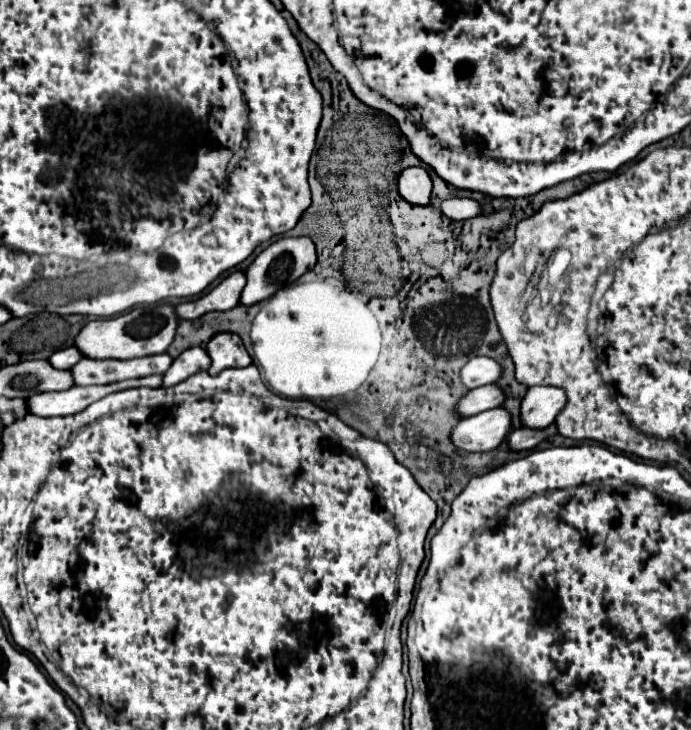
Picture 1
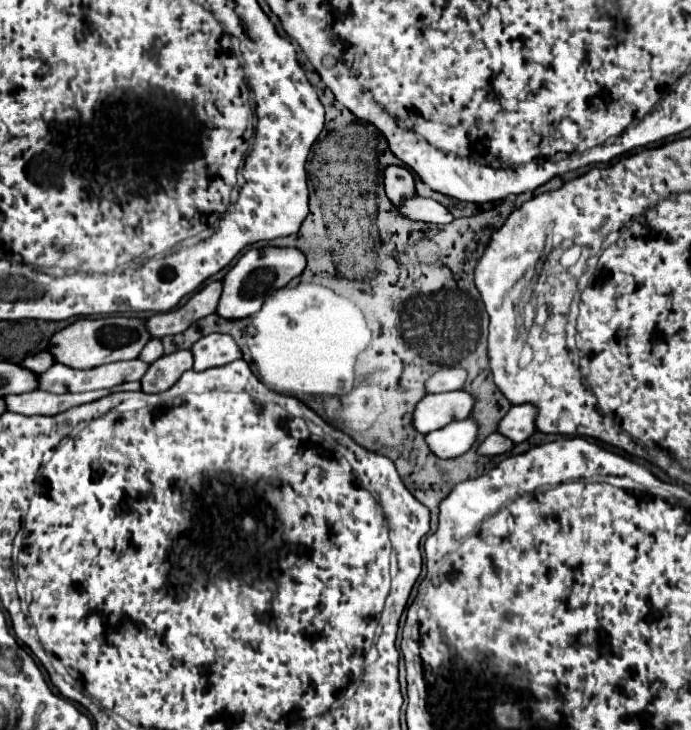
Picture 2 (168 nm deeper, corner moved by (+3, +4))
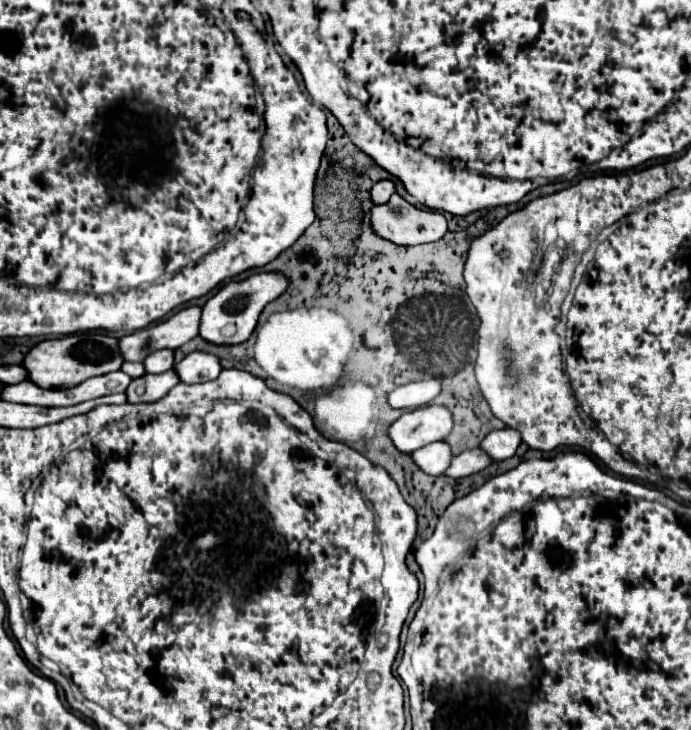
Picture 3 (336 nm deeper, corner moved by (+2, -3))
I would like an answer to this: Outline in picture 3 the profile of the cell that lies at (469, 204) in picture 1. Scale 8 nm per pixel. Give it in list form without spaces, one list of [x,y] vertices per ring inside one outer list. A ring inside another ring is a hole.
[[[392,194],[392,198],[382,206],[372,206],[370,226],[376,236],[380,236],[388,242],[394,242],[398,246],[416,246],[416,244],[424,244],[424,242],[436,242],[446,234],[446,218],[440,212],[420,210],[420,208],[408,204],[398,194]]]

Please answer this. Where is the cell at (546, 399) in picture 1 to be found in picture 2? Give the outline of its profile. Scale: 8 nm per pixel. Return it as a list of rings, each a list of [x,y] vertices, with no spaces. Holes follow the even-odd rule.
[[[531,403],[513,405],[505,419],[499,423],[499,433],[509,437],[515,443],[527,441],[535,433],[535,419],[537,419],[537,407]]]

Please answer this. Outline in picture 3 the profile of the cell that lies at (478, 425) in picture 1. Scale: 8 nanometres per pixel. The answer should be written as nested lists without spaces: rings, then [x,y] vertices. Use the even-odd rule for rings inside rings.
[[[434,442],[434,444],[428,444],[416,452],[410,454],[414,464],[430,474],[430,476],[440,476],[444,474],[446,466],[450,464],[452,460],[452,454],[450,454],[450,446],[446,446],[446,442]]]

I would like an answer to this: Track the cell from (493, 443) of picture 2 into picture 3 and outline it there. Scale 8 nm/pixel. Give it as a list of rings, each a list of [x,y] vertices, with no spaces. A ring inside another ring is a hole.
[[[474,448],[474,450],[454,456],[444,474],[450,478],[464,478],[464,476],[484,470],[488,464],[490,464],[490,458],[486,458],[486,454],[482,454],[482,450]]]

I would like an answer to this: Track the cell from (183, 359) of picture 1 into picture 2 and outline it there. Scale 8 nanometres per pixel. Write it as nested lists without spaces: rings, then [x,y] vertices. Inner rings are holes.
[[[175,351],[171,355],[163,355],[155,363],[151,363],[149,373],[143,375],[141,389],[145,393],[161,393],[169,389],[191,367],[193,367],[191,351]]]

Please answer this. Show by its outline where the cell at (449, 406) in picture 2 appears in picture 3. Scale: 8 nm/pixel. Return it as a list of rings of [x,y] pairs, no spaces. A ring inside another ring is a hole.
[[[424,406],[402,414],[388,428],[388,436],[402,454],[412,454],[430,442],[444,440],[450,430],[452,418],[444,406]]]

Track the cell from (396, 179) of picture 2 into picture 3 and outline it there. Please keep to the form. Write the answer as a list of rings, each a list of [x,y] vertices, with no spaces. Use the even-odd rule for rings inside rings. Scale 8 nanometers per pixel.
[[[380,180],[370,190],[370,198],[374,204],[386,204],[392,194],[394,194],[394,184],[390,180]]]

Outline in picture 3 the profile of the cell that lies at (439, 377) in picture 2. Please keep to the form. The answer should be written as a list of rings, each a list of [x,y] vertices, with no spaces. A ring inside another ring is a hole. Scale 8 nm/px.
[[[420,380],[420,382],[402,384],[402,386],[394,388],[388,394],[388,404],[396,410],[420,408],[420,406],[426,406],[438,394],[440,394],[440,382],[438,380]]]

